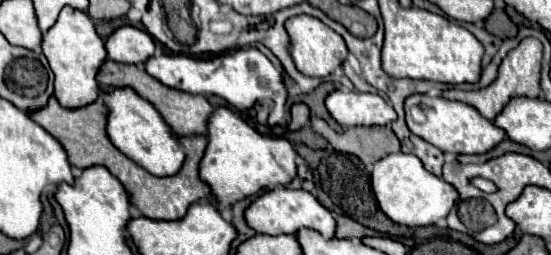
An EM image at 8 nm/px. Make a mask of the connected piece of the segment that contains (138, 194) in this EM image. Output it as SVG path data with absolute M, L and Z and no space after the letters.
M102 91L94 103L78 107L78 109L66 109L54 97L50 97L50 101L42 109L34 109L34 111L26 111L26 113L38 125L42 125L66 149L68 161L72 167L84 169L90 165L104 165L116 179L120 179L130 201L138 207L138 211L142 215L146 215L150 219L168 219L168 221L184 217L188 205L210 195L208 187L198 179L198 163L206 149L206 135L184 137L186 161L184 161L182 169L172 177L156 177L156 175L148 173L146 169L142 169L140 165L136 165L132 159L128 159L124 153L120 153L112 145L112 141L106 133L106 121L108 121L110 109L104 101L104 93L106 91Z

